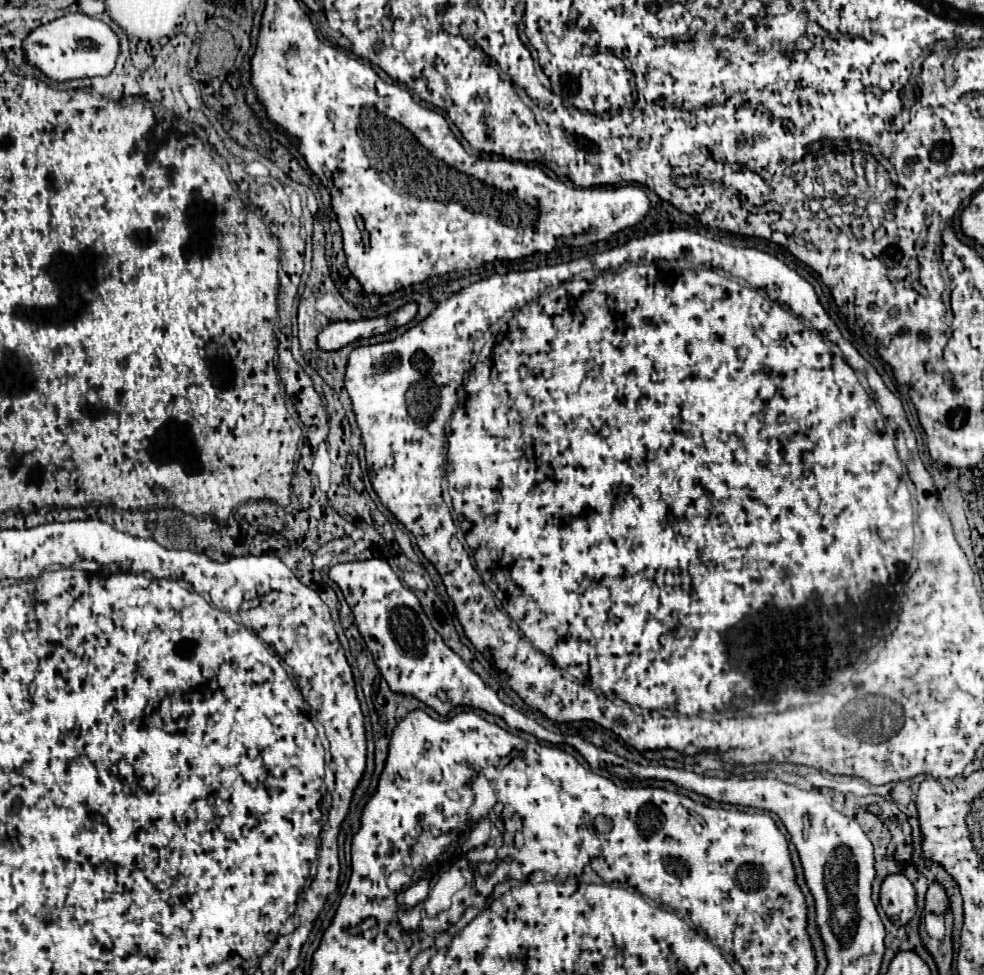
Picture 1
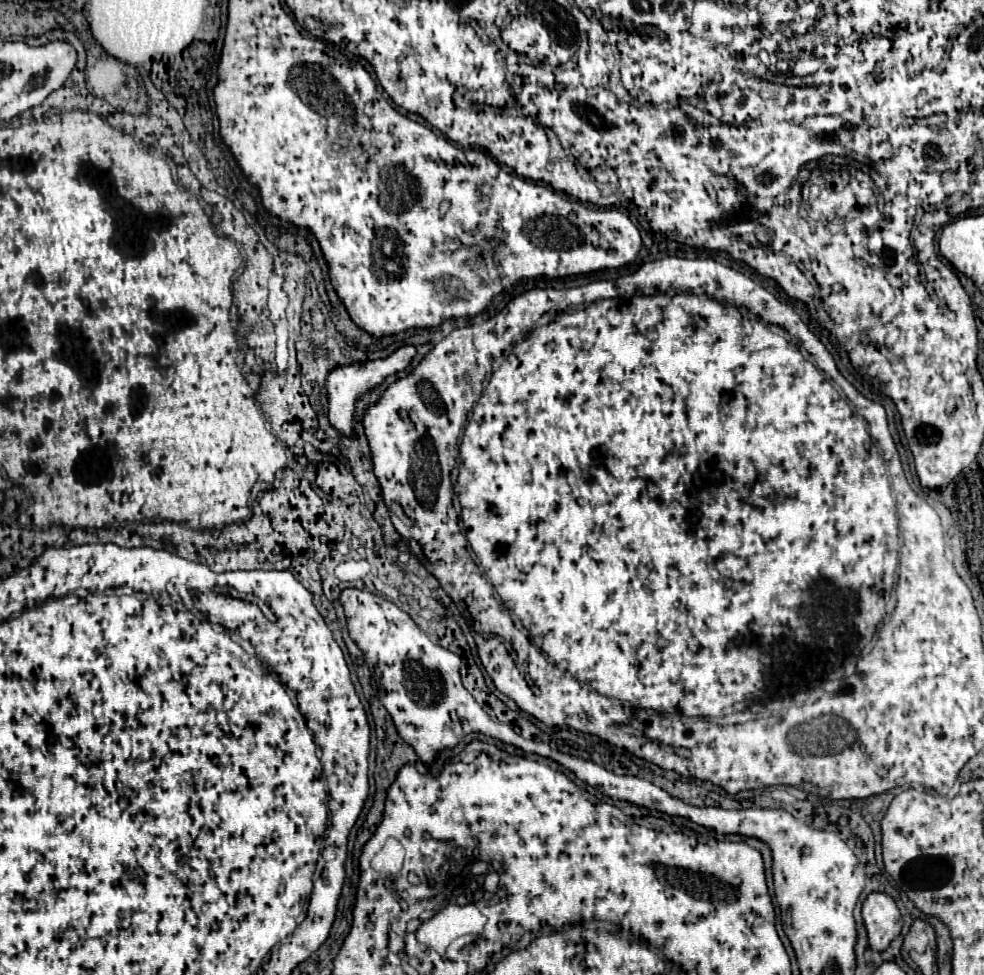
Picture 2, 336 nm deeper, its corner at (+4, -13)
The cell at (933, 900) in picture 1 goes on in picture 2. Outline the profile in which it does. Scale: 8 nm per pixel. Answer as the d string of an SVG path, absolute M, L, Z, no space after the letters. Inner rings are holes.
M916 919L910 927L910 933L904 937L904 949L906 951L914 949L918 953L924 953L926 947L932 943L932 939L934 939L934 929L926 921Z

